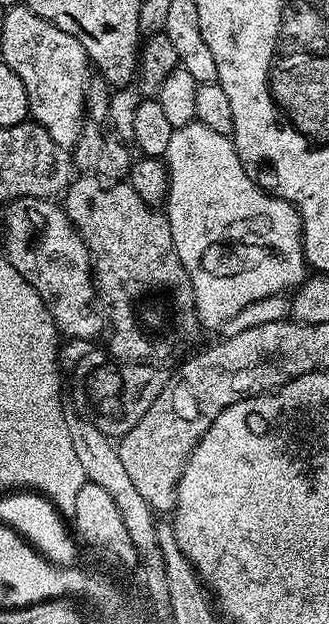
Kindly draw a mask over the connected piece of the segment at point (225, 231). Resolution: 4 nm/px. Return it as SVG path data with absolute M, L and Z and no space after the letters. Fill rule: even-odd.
M197 121L177 126L169 139L165 165L165 213L173 232L177 256L181 256L181 264L185 264L185 272L191 281L195 315L202 327L218 331L226 322L233 320L241 308L253 304L253 300L283 294L304 281L309 267L303 257L303 221L299 213L290 202L262 190L247 175L235 151L234 141L228 135L213 132Z

